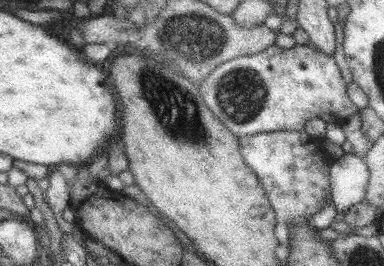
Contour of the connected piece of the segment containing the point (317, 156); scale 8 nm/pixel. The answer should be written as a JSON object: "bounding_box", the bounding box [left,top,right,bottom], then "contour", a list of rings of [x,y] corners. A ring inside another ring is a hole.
{"bounding_box":[238,131,334,223],"contour":[[[270,131],[238,137],[244,164],[258,177],[274,217],[280,223],[288,223],[298,216],[310,217],[328,198],[332,199],[329,166],[334,160],[322,151],[322,140],[324,137],[311,136],[304,131]]]}

